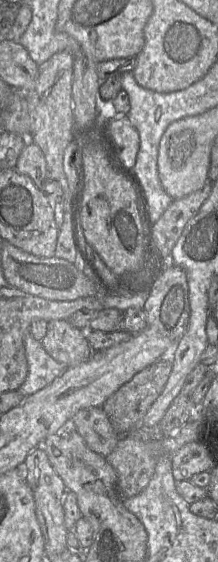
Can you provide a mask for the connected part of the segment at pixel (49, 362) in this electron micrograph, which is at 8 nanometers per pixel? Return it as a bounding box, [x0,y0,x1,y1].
[17,332,66,396]

